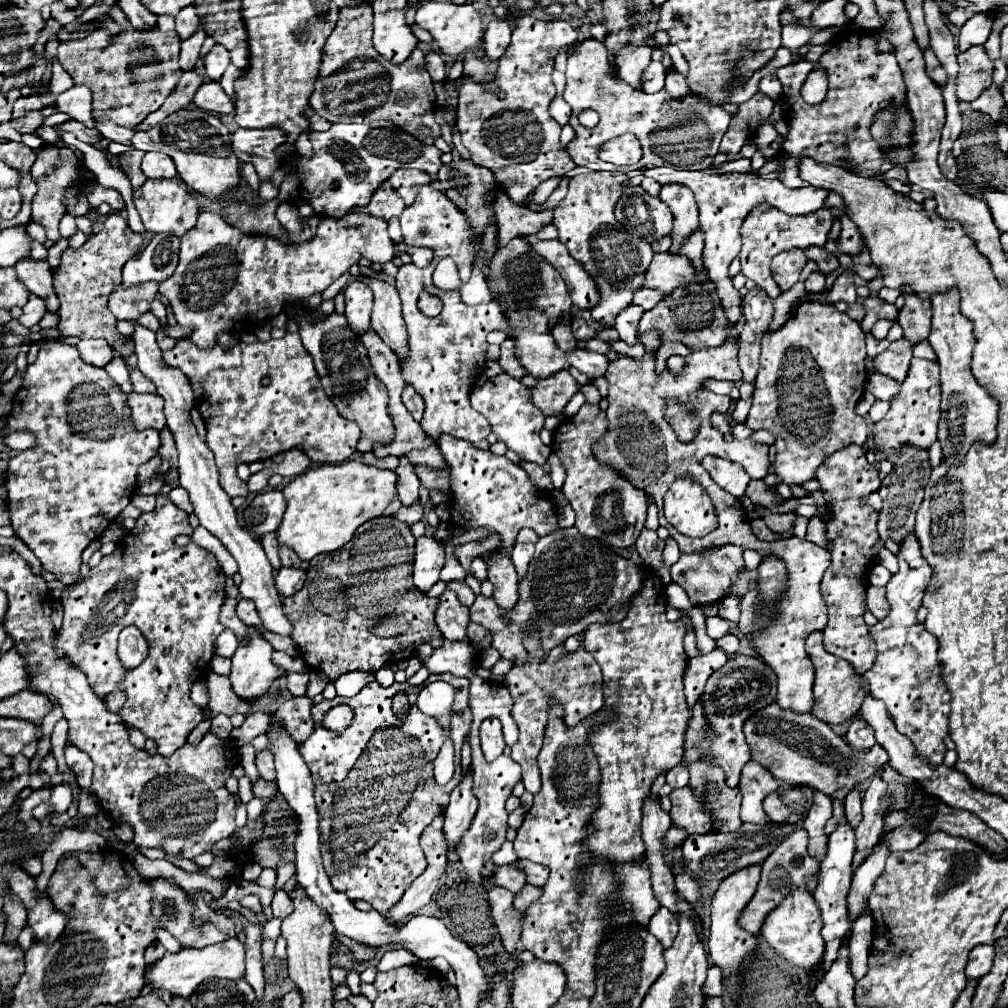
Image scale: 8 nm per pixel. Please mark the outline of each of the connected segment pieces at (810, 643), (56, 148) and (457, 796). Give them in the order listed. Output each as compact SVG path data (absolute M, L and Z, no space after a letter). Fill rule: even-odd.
M812 632L806 640L806 652L814 662L814 670L816 670L816 680L814 680L814 710L812 714L816 718L820 718L822 722L828 724L842 724L844 720L854 718L854 714L860 710L862 700L870 694L868 690L868 682L864 680L862 674L858 674L854 670L854 666L842 658L836 658L832 654L828 654L822 646L822 632Z
M62 140L58 144L48 144L44 146L44 150L38 154L34 166L30 168L30 176L34 178L34 182L38 184L38 192L32 198L32 220L40 226L44 226L48 240L56 242L60 238L58 232L58 222L64 216L64 204L62 204L62 194L68 186L78 186L80 184L80 166L82 166L82 152L68 148ZM74 158L74 164L72 160Z
M468 768L460 780L460 784L450 794L450 804L444 812L444 832L450 848L458 844L458 838L462 838L466 826L474 818L478 810L478 798L472 792L472 770Z

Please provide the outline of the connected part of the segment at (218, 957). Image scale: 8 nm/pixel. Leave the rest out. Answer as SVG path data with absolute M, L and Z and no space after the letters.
M228 938L206 948L182 948L176 954L166 952L164 958L150 964L144 972L146 986L150 986L154 992L170 992L172 996L182 998L190 998L190 994L196 990L200 982L214 976L230 980L238 980L244 976L244 944L240 944L236 938Z

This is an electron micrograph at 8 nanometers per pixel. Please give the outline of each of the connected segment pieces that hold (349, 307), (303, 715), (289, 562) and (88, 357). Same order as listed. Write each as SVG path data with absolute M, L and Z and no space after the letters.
M352 280L346 286L344 296L346 296L346 312L344 312L344 316L348 318L348 324L352 326L352 330L362 334L362 330L370 328L372 290L366 284L362 284L358 280Z
M308 696L290 698L278 708L278 720L284 722L284 726L290 730L290 736L298 744L304 742L314 730L314 720L310 710L312 710L312 700Z
M280 546L278 554L280 554L280 560L282 560L284 566L300 566L302 564L298 554L292 548L288 548L288 546Z
M84 338L76 344L78 352L80 352L80 358L88 364L94 364L94 366L100 366L104 368L110 360L112 360L112 348L108 346L108 342L102 342L102 340L94 340L94 338Z

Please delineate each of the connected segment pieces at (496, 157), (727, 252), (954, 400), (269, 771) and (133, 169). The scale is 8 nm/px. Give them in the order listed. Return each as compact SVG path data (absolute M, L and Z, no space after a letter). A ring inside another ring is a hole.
M522 16L512 32L512 44L498 60L496 78L492 82L476 82L470 76L460 78L456 126L462 144L470 150L472 162L492 170L498 186L518 204L524 204L526 196L530 196L540 182L564 178L576 168L568 150L560 144L562 126L548 114L548 106L556 96L550 78L554 72L554 58L558 50L574 42L578 42L578 34L568 22L546 22L534 16ZM522 114L528 114L532 120L512 120L512 116L524 118ZM492 116L496 116L496 120L488 120Z
M646 168L644 176L654 178L660 184L676 182L688 186L698 202L700 210L700 228L704 230L704 262L708 276L718 286L718 296L722 298L722 306L726 306L726 316L730 322L738 322L740 318L740 292L734 290L732 280L728 276L730 262L740 254L742 238L740 238L740 226L750 214L750 210L762 202L768 202L770 206L786 212L786 214L810 214L814 210L820 210L824 206L824 198L828 196L828 190L818 190L814 186L790 190L780 180L768 180L760 174L746 172L746 174L718 174L708 170L678 170L678 168Z
M950 288L948 292L932 294L932 310L934 316L928 342L934 348L942 370L942 418L938 426L938 440L942 444L942 456L962 456L972 442L992 442L996 438L998 402L994 402L994 398L990 398L972 376L970 362L976 338L972 334L972 322L960 314L958 290Z
M268 748L256 754L256 766L258 766L260 776L262 776L266 782L270 782L270 784L276 782L276 780L274 780L274 758L272 758L272 754L270 754Z
M130 148L130 150L124 152L124 154L120 154L120 166L126 170L126 174L128 174L128 178L130 178L134 190L136 190L138 186L142 186L142 182L146 180L144 172L140 170L142 156L144 156L144 152L134 150L134 148Z

